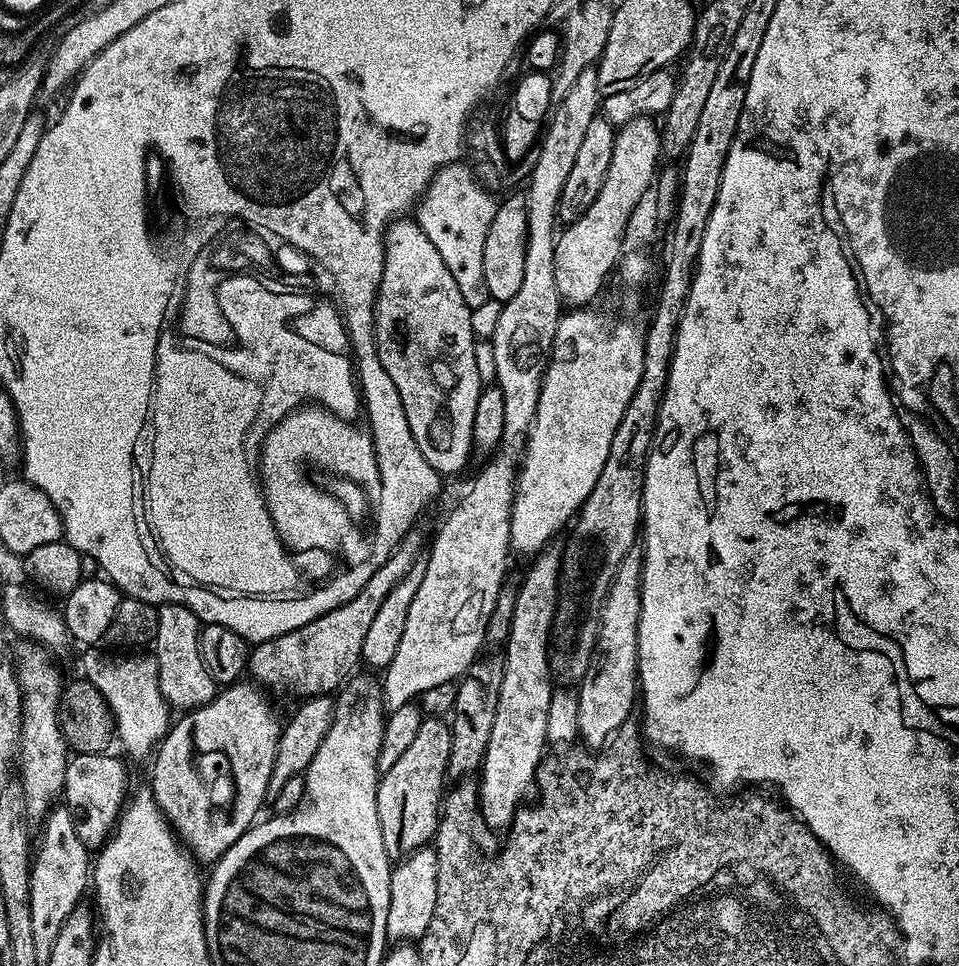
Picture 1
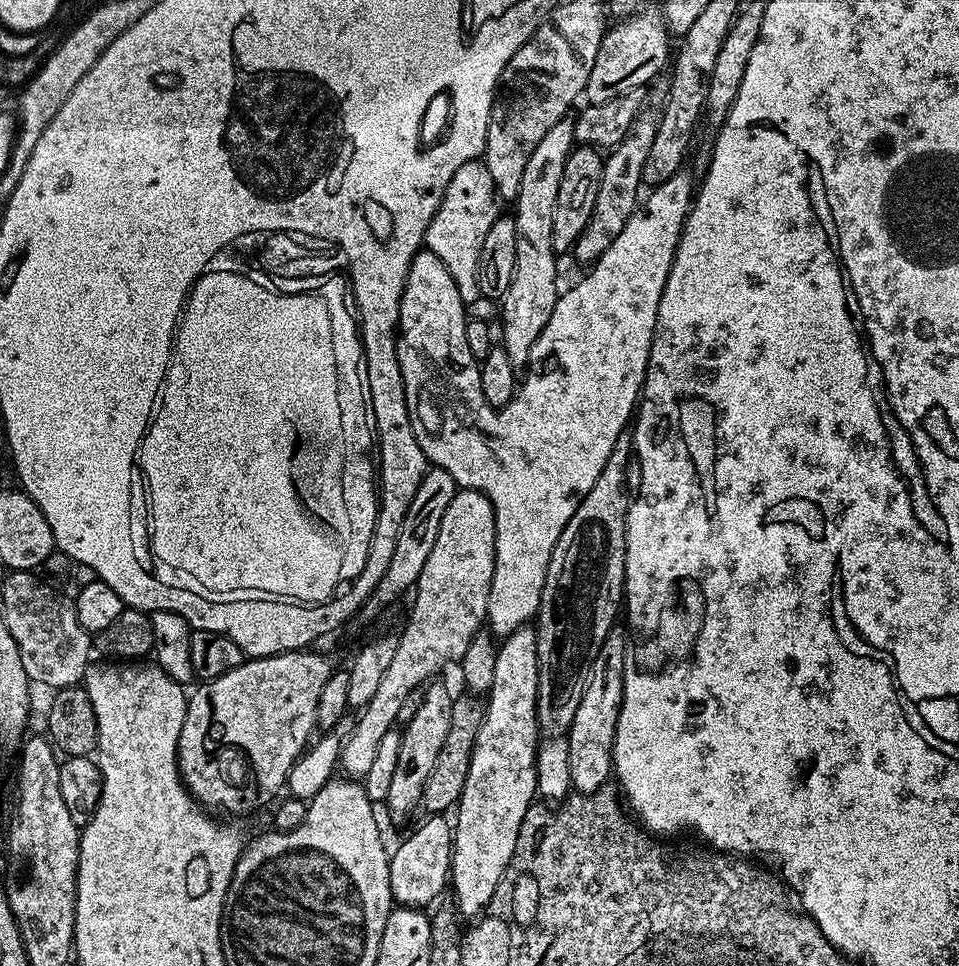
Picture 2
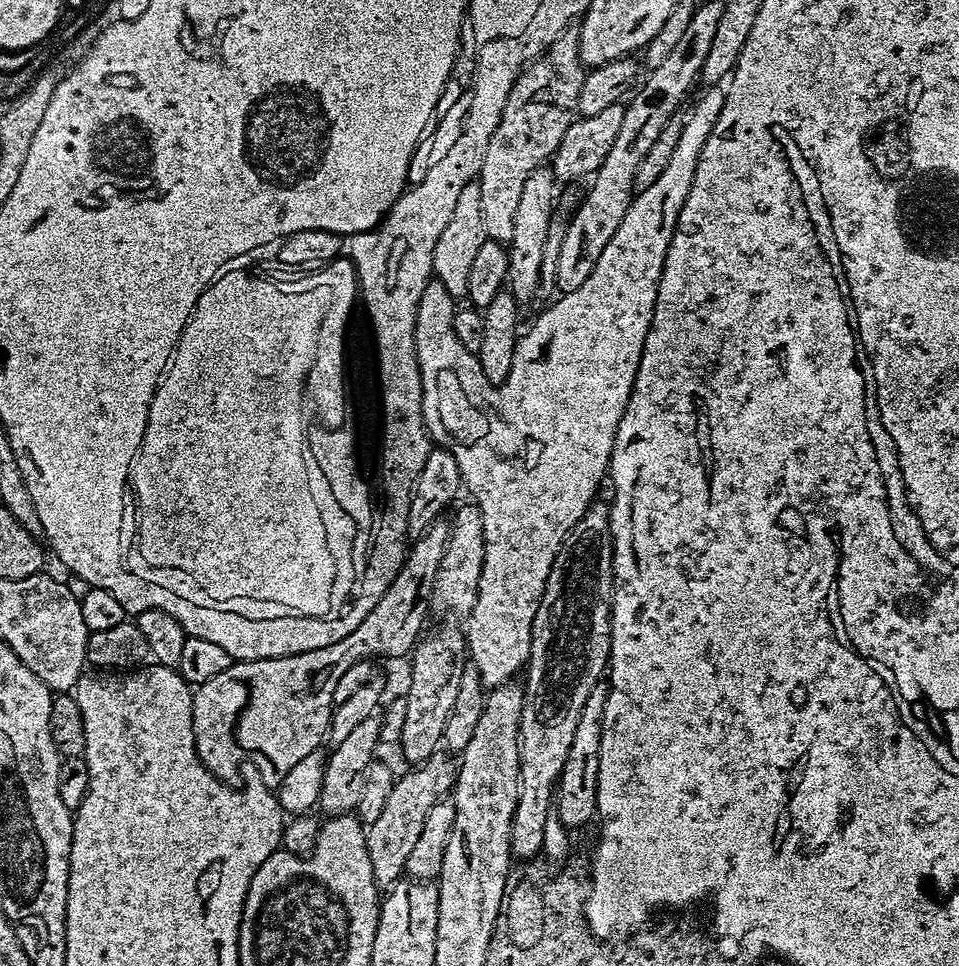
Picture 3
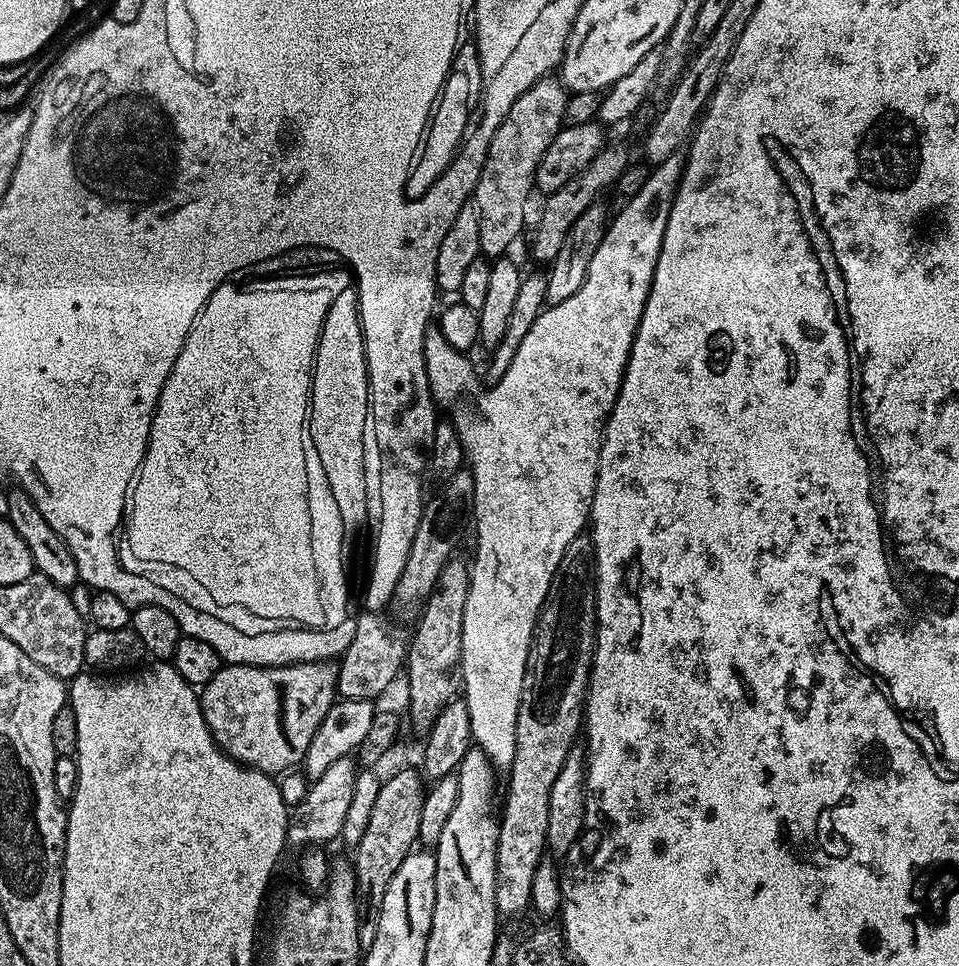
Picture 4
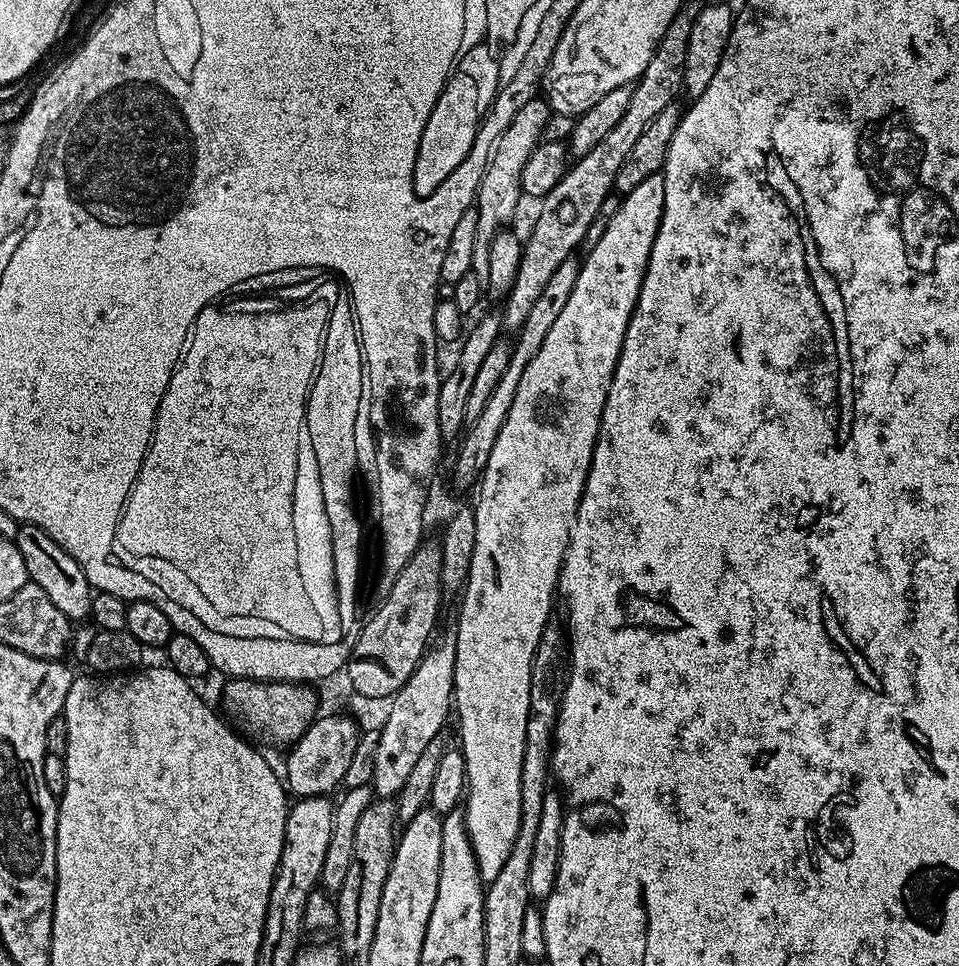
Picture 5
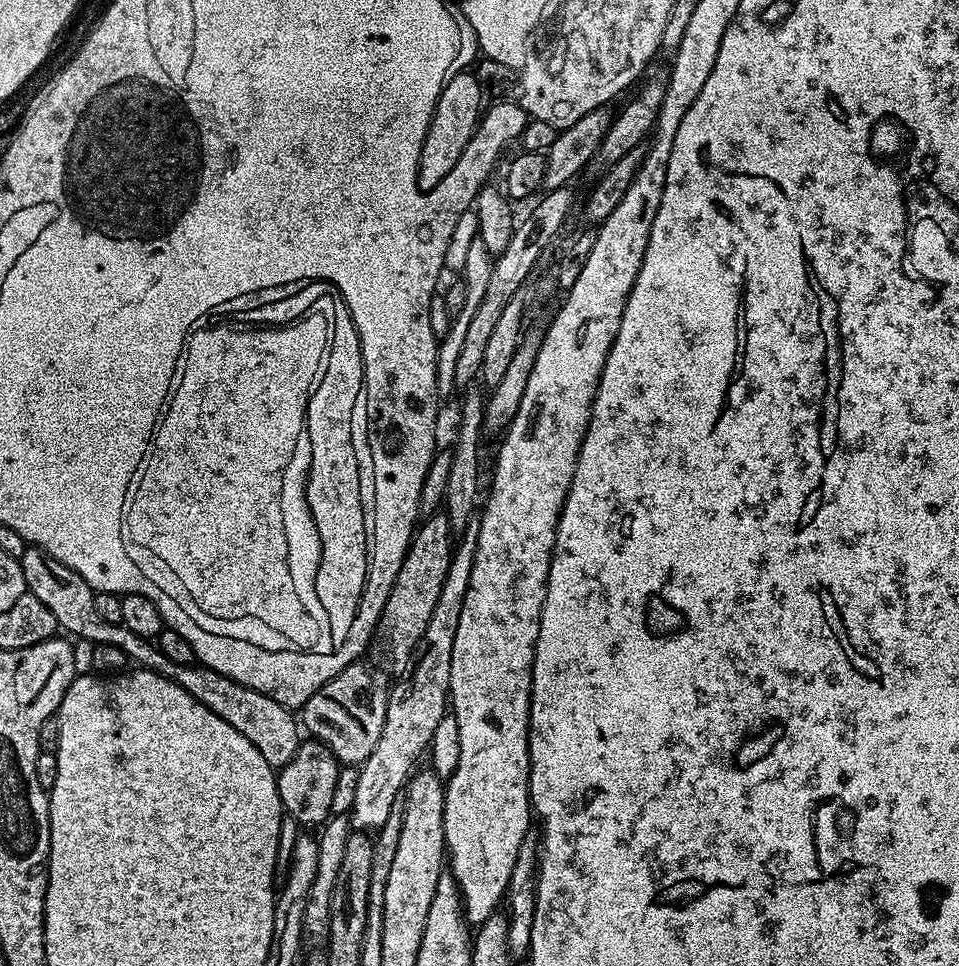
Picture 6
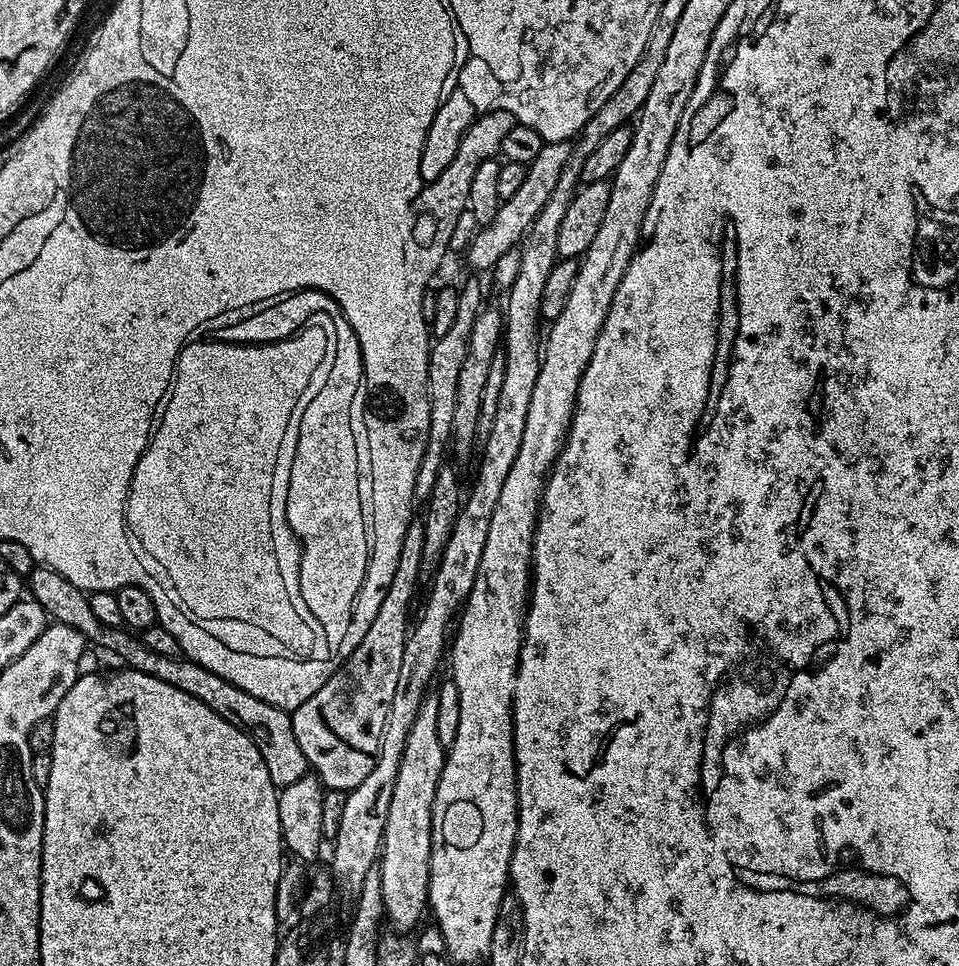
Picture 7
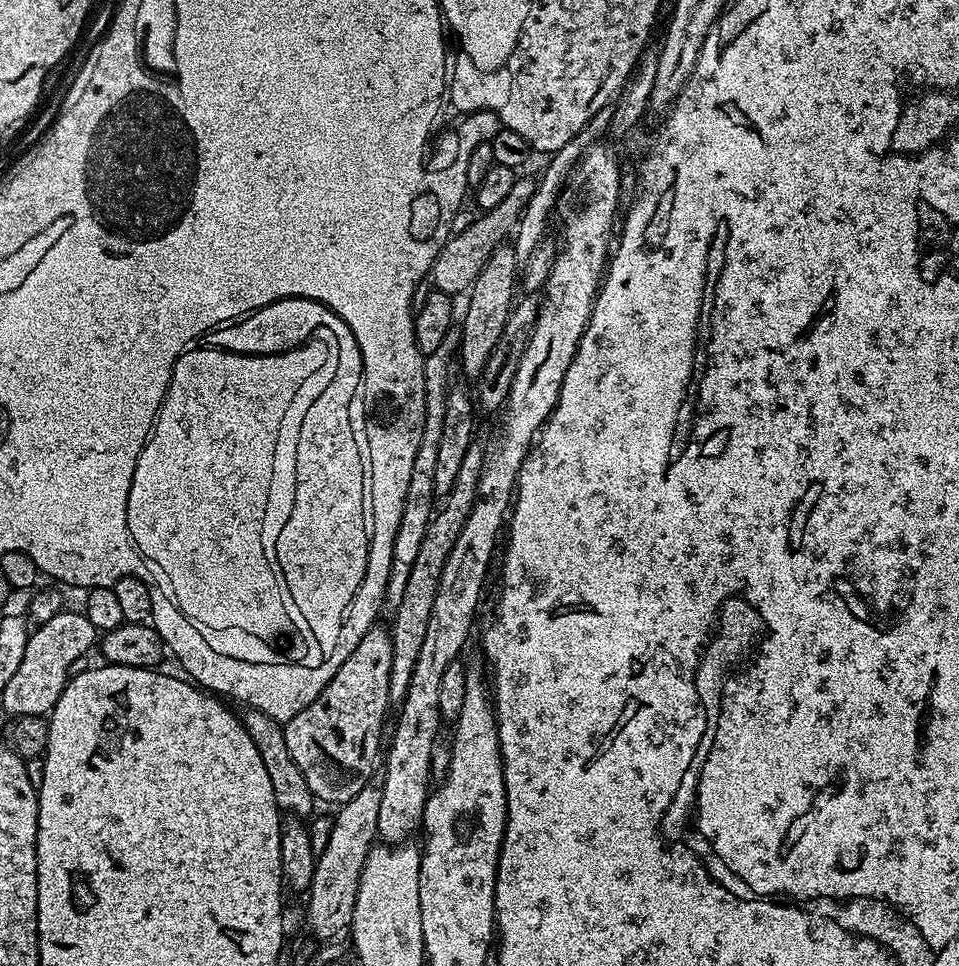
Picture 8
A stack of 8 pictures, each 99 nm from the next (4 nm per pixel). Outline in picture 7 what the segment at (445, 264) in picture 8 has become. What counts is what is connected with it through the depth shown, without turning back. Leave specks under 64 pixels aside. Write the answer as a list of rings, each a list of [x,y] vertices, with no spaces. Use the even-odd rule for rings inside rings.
[[[566,140],[553,144],[544,143],[542,150],[538,150],[538,158],[534,158],[534,162],[526,166],[526,178],[522,178],[521,188],[502,201],[492,221],[483,225],[482,230],[477,231],[468,244],[466,256],[470,267],[487,273],[507,251],[515,249],[523,241],[542,206],[546,206],[546,198],[550,198],[554,186],[558,186],[558,178],[562,178],[562,170],[566,170],[566,162],[572,157],[572,149],[573,145]]]

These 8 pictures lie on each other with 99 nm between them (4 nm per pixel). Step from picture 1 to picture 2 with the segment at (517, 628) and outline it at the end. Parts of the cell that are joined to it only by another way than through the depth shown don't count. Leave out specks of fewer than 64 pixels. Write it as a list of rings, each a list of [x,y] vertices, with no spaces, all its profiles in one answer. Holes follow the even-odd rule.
[[[525,626],[499,641],[494,662],[494,682],[486,693],[484,721],[474,742],[474,754],[470,754],[470,774],[466,774],[466,786],[462,786],[460,803],[454,809],[456,820],[454,816],[450,892],[452,888],[456,904],[464,916],[476,918],[487,909],[498,882],[508,869],[522,822],[537,799],[536,749],[541,735],[540,726],[536,723],[537,698],[538,642],[535,627]]]

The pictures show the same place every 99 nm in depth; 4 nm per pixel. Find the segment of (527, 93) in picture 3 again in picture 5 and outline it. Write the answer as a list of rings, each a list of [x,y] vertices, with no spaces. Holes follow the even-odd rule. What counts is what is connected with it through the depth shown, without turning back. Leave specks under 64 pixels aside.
[[[533,98],[530,102],[526,102],[526,106],[522,106],[522,110],[518,110],[518,114],[514,114],[510,126],[506,126],[506,130],[502,130],[502,134],[496,139],[496,146],[482,174],[482,182],[478,186],[474,205],[480,217],[474,239],[471,271],[481,282],[487,281],[490,274],[490,242],[494,242],[496,235],[511,225],[508,223],[515,218],[516,211],[520,208],[522,170],[525,169],[530,154],[534,154],[534,150],[542,142],[543,128],[547,124],[549,115],[548,101],[543,98]]]

